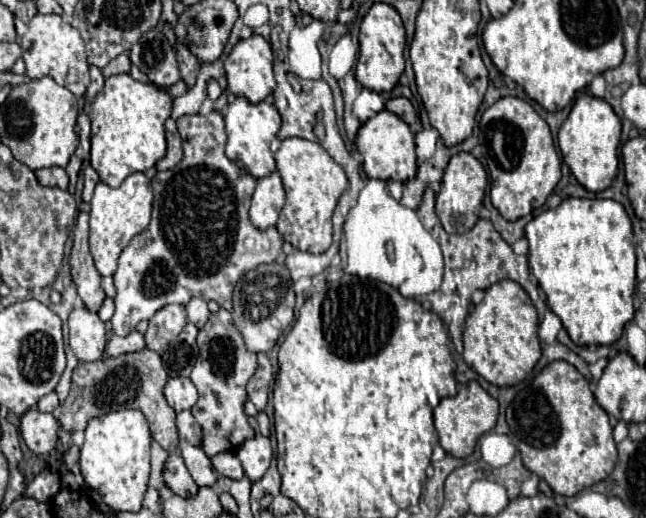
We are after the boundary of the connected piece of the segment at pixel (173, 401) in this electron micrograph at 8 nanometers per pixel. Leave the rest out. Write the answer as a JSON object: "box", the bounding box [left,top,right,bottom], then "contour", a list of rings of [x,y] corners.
{"box":[163,377,197,411],"contour":[[[171,377],[163,389],[167,403],[175,409],[175,411],[183,411],[183,409],[191,409],[197,403],[197,389],[191,383],[191,379],[187,377]]]}

